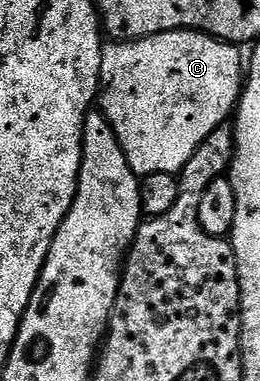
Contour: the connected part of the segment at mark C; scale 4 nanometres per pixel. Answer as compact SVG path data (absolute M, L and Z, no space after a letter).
M169 30L153 34L147 38L136 38L133 40L118 40L113 44L107 45L102 52L102 81L100 83L100 110L110 119L112 128L120 140L120 148L126 153L126 159L135 174L145 176L164 172L165 174L177 175L192 160L196 148L216 132L216 128L223 125L235 113L238 100L242 97L244 89L244 54L237 45L232 42L223 42L221 38L213 38L211 34L204 34L200 30Z

